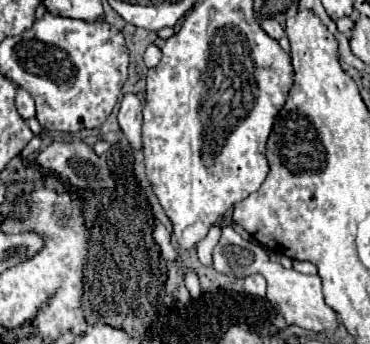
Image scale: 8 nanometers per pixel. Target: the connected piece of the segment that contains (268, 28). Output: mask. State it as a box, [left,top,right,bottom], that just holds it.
[261,19,285,41]

